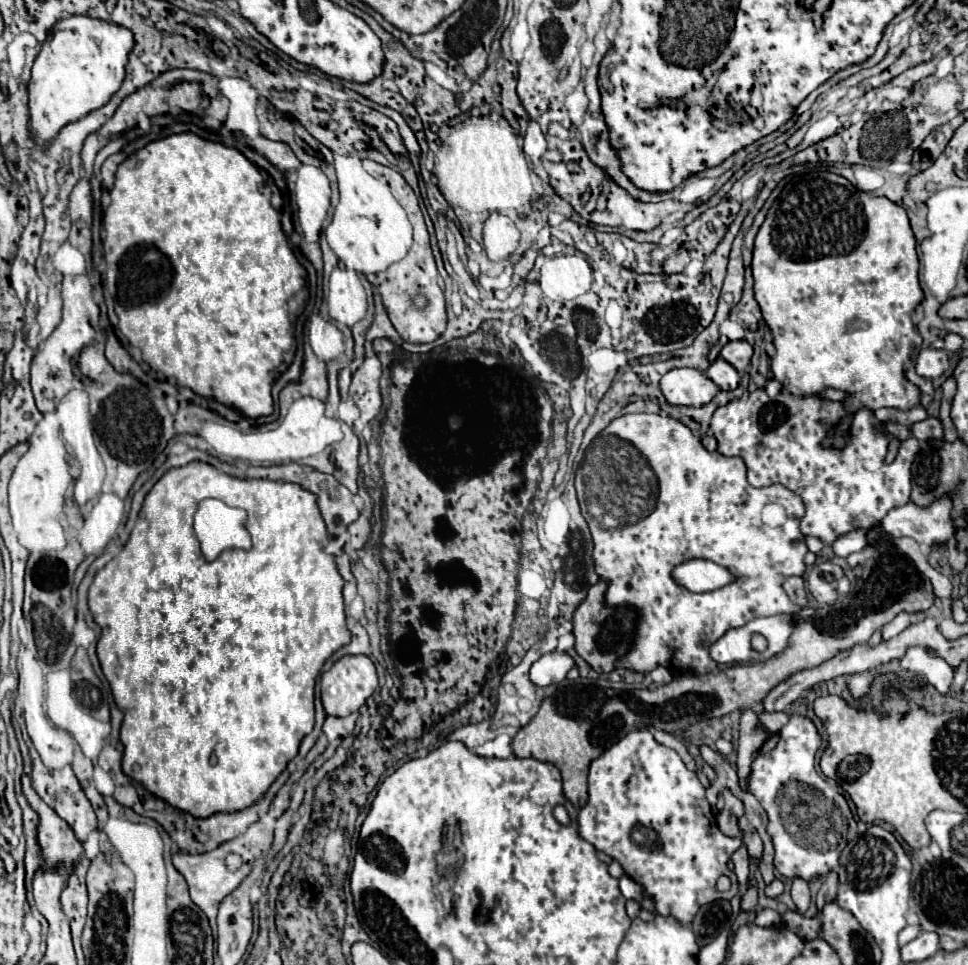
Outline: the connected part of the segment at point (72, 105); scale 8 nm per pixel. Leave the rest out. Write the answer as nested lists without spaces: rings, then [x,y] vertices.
[[[69,16],[59,20],[43,42],[31,70],[31,134],[37,140],[49,144],[49,140],[53,140],[63,126],[107,104],[125,78],[125,64],[133,46],[133,34],[127,28],[87,16]]]

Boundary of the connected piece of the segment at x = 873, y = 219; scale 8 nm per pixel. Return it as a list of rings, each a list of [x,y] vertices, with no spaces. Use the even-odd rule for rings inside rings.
[[[809,172],[803,176],[795,176],[791,178],[791,182],[781,190],[781,194],[777,196],[777,200],[773,202],[773,206],[767,212],[767,218],[763,222],[763,226],[759,228],[759,234],[755,238],[755,250],[753,250],[753,262],[751,262],[751,270],[753,270],[753,292],[755,292],[755,300],[761,308],[761,316],[767,322],[771,334],[773,334],[773,344],[775,344],[775,356],[771,358],[771,372],[773,378],[783,386],[783,390],[791,392],[793,396],[815,396],[819,392],[823,392],[825,388],[835,388],[835,390],[843,390],[849,396],[845,398],[845,408],[849,412],[857,412],[859,408],[897,408],[897,410],[911,410],[915,406],[919,406],[921,402],[921,390],[911,384],[905,376],[905,364],[911,358],[911,350],[915,348],[915,342],[921,342],[921,336],[915,328],[915,324],[911,322],[913,310],[915,306],[923,300],[923,290],[919,286],[919,260],[917,260],[917,250],[915,250],[915,236],[913,230],[909,226],[909,218],[905,214],[905,208],[887,200],[887,198],[875,198],[867,192],[857,190],[849,180],[845,180],[839,174],[833,172]],[[853,318],[861,318],[869,322],[867,330],[853,330],[853,332],[845,332],[847,324]]]

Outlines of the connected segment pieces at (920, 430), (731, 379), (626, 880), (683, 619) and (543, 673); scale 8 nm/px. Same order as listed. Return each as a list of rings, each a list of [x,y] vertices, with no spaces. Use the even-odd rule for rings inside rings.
[[[927,418],[923,422],[917,422],[911,426],[911,434],[917,440],[941,440],[943,438],[943,426],[937,418]]]
[[[721,356],[707,368],[707,378],[711,378],[721,390],[735,390],[737,384],[739,384],[739,374],[737,370],[727,364]]]
[[[623,874],[623,876],[619,878],[619,890],[621,890],[621,894],[623,894],[627,900],[637,900],[645,910],[649,910],[649,912],[655,914],[655,910],[653,910],[653,902],[645,896],[643,886],[639,886],[635,880],[631,880],[629,876]]]
[[[625,414],[621,418],[615,418],[605,428],[605,434],[615,436],[599,436],[593,440],[583,458],[583,464],[579,466],[575,484],[579,488],[581,512],[589,522],[595,544],[595,572],[601,580],[607,582],[605,604],[631,606],[639,614],[633,646],[621,658],[621,662],[627,662],[633,672],[641,674],[647,674],[657,666],[665,666],[671,672],[675,670],[681,674],[707,674],[717,670],[717,662],[711,660],[709,648],[727,630],[739,628],[759,616],[799,612],[799,606],[793,604],[783,590],[783,582],[789,576],[805,574],[803,556],[807,554],[807,546],[803,544],[803,534],[799,530],[805,504],[795,492],[783,484],[753,488],[745,478],[747,468],[741,458],[727,458],[719,452],[707,452],[701,440],[695,438],[685,424],[669,416]],[[769,502],[781,504],[787,512],[787,522],[781,528],[769,528],[761,522],[761,510]],[[691,558],[703,558],[725,566],[731,574],[737,576],[737,580],[721,590],[693,594],[685,590],[685,586],[681,588],[675,584],[671,576],[675,566]]]
[[[549,652],[549,654],[543,654],[531,666],[529,680],[537,688],[545,688],[545,686],[551,686],[551,684],[559,684],[571,668],[573,668],[571,656],[559,654],[559,652]]]

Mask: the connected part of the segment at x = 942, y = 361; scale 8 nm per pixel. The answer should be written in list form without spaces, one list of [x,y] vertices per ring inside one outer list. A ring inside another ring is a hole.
[[[925,348],[921,350],[917,358],[917,374],[923,378],[939,378],[943,372],[949,370],[949,358],[945,350],[935,350],[935,348]]]

